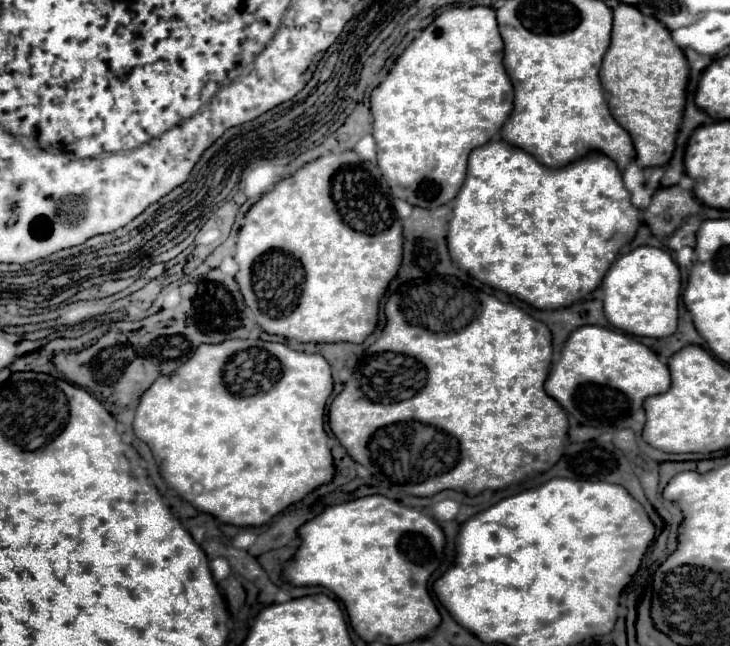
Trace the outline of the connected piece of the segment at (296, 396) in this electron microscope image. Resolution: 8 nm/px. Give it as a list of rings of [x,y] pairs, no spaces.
[[[225,340],[221,344],[201,344],[197,348],[197,352],[183,366],[179,366],[171,376],[159,376],[151,384],[151,388],[141,396],[141,402],[137,406],[137,414],[133,420],[133,430],[139,440],[145,440],[149,444],[161,476],[181,498],[191,502],[197,510],[213,514],[215,518],[223,520],[225,524],[259,528],[259,526],[267,524],[273,516],[283,512],[287,506],[303,500],[315,488],[329,484],[335,478],[335,462],[333,462],[331,450],[327,446],[329,436],[325,432],[325,422],[323,422],[325,404],[327,404],[327,398],[331,396],[331,392],[333,392],[331,366],[321,354],[295,352],[285,344],[263,342],[263,340]]]

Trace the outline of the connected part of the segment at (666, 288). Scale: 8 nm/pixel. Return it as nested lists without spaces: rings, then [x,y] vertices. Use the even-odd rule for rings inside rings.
[[[641,246],[620,255],[592,296],[603,302],[611,326],[649,338],[665,338],[677,330],[677,306],[681,295],[681,272],[665,250]]]

